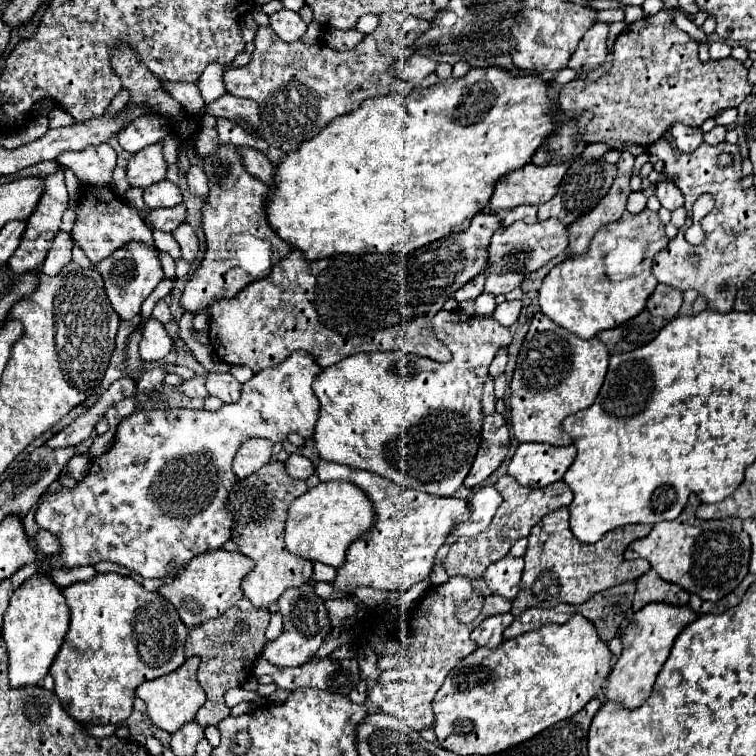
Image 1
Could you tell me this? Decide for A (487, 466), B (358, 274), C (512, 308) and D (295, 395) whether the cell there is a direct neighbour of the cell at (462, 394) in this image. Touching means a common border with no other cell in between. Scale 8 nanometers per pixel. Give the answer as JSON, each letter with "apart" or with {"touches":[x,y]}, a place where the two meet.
{"A":{"touches":[477,449]},"B":{"touches":[439,340]},"C":{"touches":[498,322]},"D":{"touches":[317,402]}}

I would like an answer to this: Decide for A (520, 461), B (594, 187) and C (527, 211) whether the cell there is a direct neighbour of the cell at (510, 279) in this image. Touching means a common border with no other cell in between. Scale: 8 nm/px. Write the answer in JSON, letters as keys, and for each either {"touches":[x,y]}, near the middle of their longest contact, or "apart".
{"A":"apart","B":"apart","C":"apart"}

